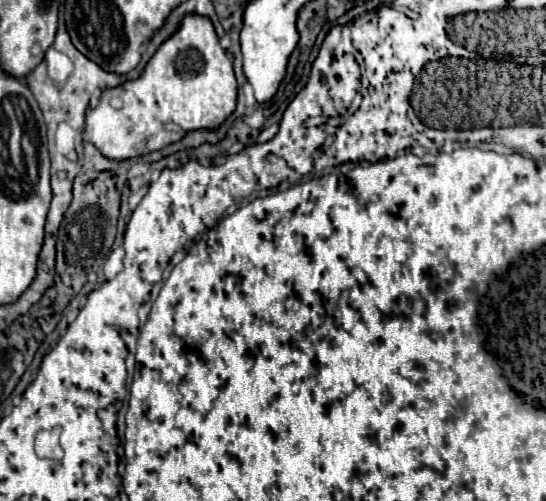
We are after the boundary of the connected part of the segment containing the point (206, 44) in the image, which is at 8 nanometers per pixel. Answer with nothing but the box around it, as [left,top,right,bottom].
[85,13,237,161]

